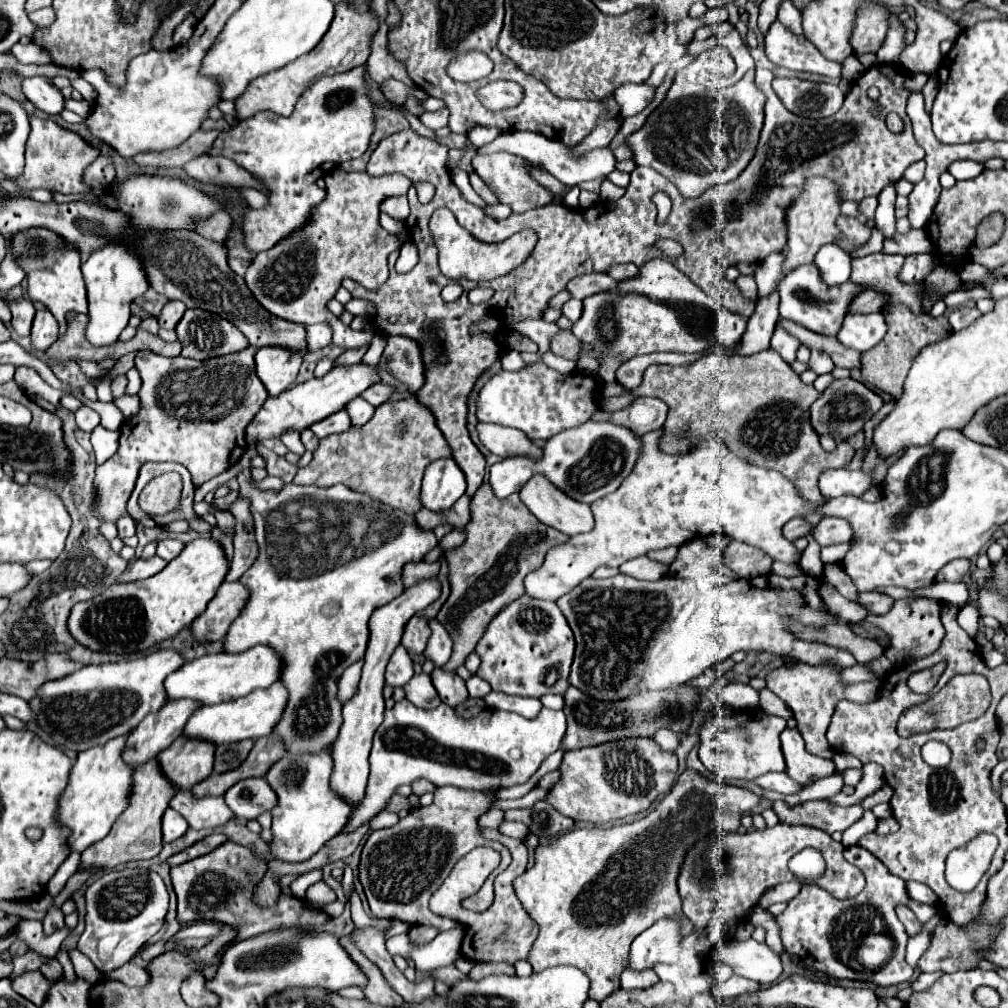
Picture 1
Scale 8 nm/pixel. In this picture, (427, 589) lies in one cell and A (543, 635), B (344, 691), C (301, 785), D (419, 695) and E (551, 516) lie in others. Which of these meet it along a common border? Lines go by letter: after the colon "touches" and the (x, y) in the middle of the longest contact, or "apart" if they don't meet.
A: apart
B: touches (358, 682)
C: touches (332, 789)
D: apart
E: apart

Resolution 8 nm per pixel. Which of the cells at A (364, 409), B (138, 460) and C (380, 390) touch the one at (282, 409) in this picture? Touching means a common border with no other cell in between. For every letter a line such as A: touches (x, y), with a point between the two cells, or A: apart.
A: touches (350, 400)
B: touches (251, 420)
C: touches (369, 387)

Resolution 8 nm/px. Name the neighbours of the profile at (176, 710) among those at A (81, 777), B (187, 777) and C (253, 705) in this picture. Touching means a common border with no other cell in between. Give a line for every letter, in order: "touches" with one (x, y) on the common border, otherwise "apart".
A: touches (120, 754)
B: touches (168, 746)
C: touches (188, 718)

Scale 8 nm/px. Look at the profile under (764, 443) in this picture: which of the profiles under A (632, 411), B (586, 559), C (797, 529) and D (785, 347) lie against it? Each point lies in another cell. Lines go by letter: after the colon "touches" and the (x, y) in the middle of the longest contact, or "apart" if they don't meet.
A: touches (640, 396)
B: touches (769, 468)
C: apart
D: touches (780, 354)

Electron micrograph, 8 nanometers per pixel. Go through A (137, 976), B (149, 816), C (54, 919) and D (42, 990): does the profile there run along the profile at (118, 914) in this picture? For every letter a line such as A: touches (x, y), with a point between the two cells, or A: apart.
A: touches (116, 968)
B: touches (116, 867)
C: apart
D: apart

